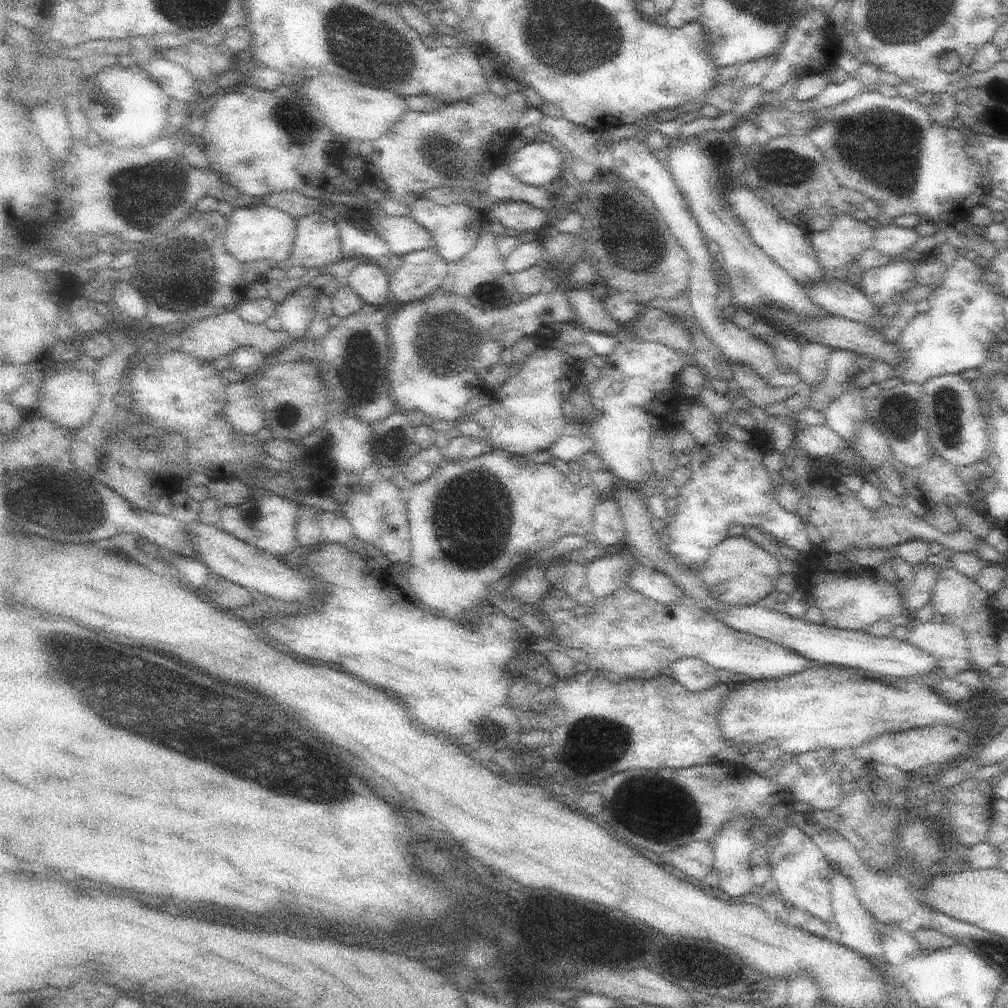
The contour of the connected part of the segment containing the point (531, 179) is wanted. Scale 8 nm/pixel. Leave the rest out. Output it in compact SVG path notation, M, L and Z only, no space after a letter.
M539 138L538 140L526 143L518 150L511 150L508 165L510 172L524 184L544 188L554 184L562 170L564 160L560 152L552 146L548 138Z

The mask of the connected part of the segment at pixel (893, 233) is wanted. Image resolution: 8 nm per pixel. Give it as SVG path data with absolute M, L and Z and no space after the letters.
M874 224L874 249L884 256L899 257L921 238L914 227Z

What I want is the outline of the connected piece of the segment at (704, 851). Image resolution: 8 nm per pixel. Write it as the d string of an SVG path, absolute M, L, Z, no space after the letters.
M692 841L679 846L671 853L661 854L661 858L662 862L672 864L674 868L698 880L704 881L708 874L714 872L714 850L708 841Z

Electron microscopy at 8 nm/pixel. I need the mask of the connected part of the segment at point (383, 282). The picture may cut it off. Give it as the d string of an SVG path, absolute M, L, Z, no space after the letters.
M372 261L363 262L351 270L345 281L349 283L354 289L354 292L356 292L365 303L384 307L386 298L391 296L390 272L391 270L384 270L384 268Z

